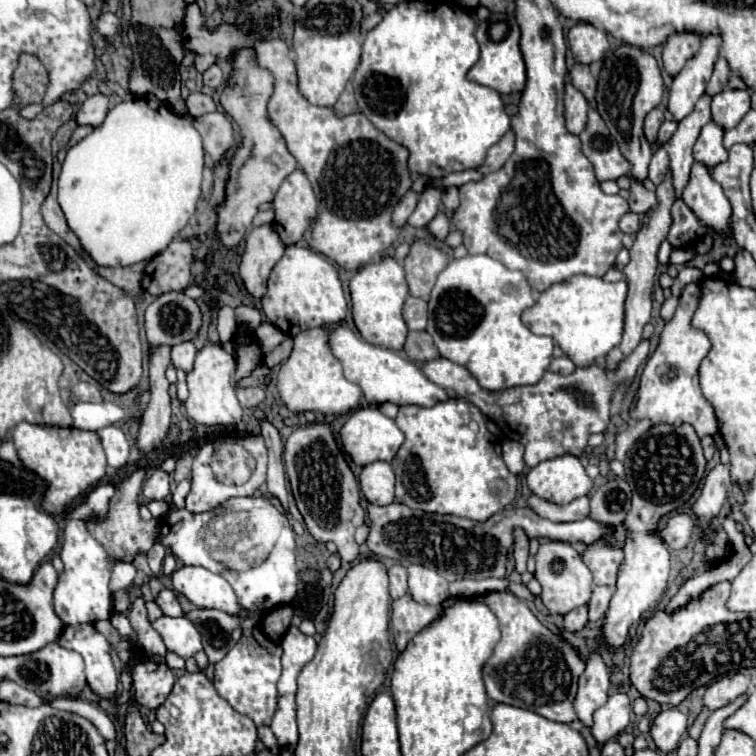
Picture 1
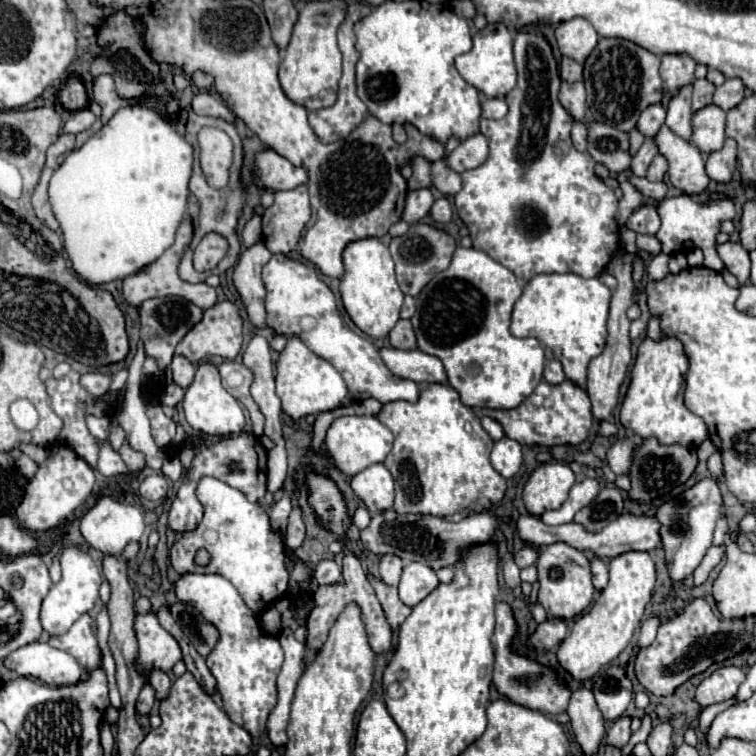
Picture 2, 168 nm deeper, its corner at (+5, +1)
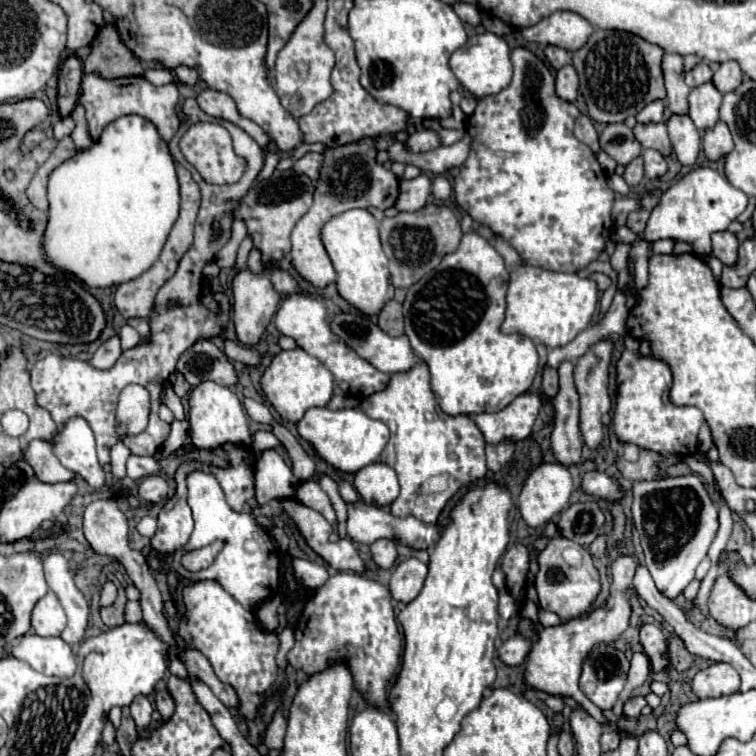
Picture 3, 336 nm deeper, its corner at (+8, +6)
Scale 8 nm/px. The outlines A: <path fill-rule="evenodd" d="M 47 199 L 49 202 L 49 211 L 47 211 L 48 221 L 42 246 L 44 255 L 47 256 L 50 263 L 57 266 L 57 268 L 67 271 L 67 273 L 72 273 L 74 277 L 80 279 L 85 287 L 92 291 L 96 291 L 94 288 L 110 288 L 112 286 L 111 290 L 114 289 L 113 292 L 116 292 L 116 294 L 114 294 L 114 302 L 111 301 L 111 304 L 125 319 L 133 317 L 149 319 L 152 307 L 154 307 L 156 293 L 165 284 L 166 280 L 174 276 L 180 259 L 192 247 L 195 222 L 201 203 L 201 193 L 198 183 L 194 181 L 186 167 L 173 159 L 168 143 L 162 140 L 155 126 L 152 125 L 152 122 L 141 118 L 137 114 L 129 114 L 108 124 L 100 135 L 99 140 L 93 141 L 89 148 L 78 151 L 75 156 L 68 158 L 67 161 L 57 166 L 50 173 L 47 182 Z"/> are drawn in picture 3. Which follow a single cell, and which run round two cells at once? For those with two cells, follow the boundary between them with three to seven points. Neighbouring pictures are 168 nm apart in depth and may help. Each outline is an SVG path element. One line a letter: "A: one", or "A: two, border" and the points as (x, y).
A: two, border (175, 161), (179, 185), (178, 214), (160, 253), (150, 267), (113, 288)

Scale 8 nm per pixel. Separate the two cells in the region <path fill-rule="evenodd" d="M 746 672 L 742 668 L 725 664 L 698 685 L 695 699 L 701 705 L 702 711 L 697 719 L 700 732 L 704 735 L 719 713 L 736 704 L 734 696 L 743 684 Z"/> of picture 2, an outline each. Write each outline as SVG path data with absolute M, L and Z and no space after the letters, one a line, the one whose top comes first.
M727 664L716 669L698 685L695 693L697 703L704 708L731 699L743 684L746 672L742 668Z
M731 697L731 699L728 699L727 701L723 703L717 703L715 705L710 705L709 707L702 708L701 713L697 716L697 719L699 721L699 728L700 732L702 732L704 735L707 734L708 728L714 718L719 714L723 713L725 709L728 709L728 707L731 707L736 704L734 701L735 698Z

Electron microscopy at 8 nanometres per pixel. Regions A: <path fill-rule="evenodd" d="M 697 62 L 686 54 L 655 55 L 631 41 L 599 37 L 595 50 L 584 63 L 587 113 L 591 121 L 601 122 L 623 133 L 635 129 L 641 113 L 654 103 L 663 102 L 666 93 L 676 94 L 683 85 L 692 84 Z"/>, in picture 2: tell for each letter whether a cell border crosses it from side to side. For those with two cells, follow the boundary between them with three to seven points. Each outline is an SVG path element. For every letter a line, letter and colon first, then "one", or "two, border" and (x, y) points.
A: two, border (660, 56), (659, 75), (665, 93)

